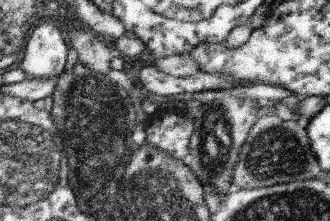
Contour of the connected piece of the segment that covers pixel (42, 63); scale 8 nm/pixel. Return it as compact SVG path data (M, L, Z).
M43 22L31 32L18 67L27 80L55 79L64 70L67 51L55 22Z

